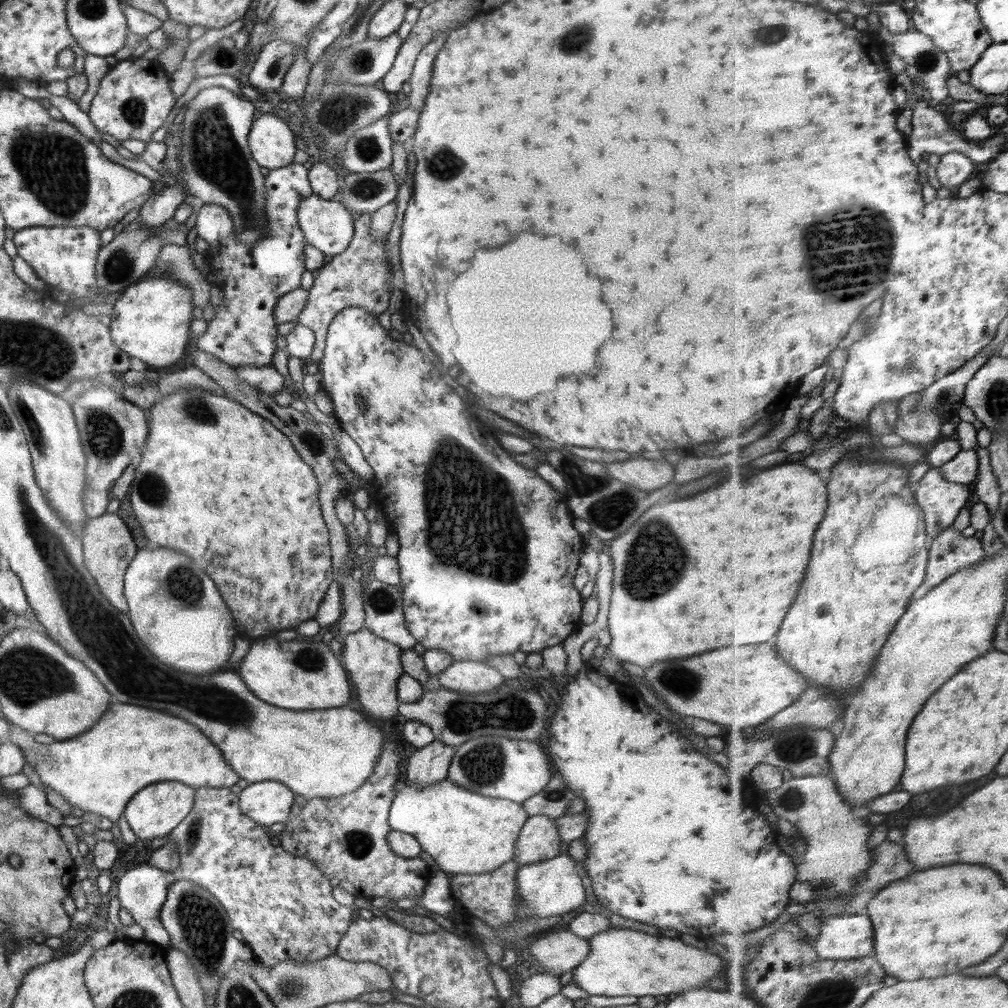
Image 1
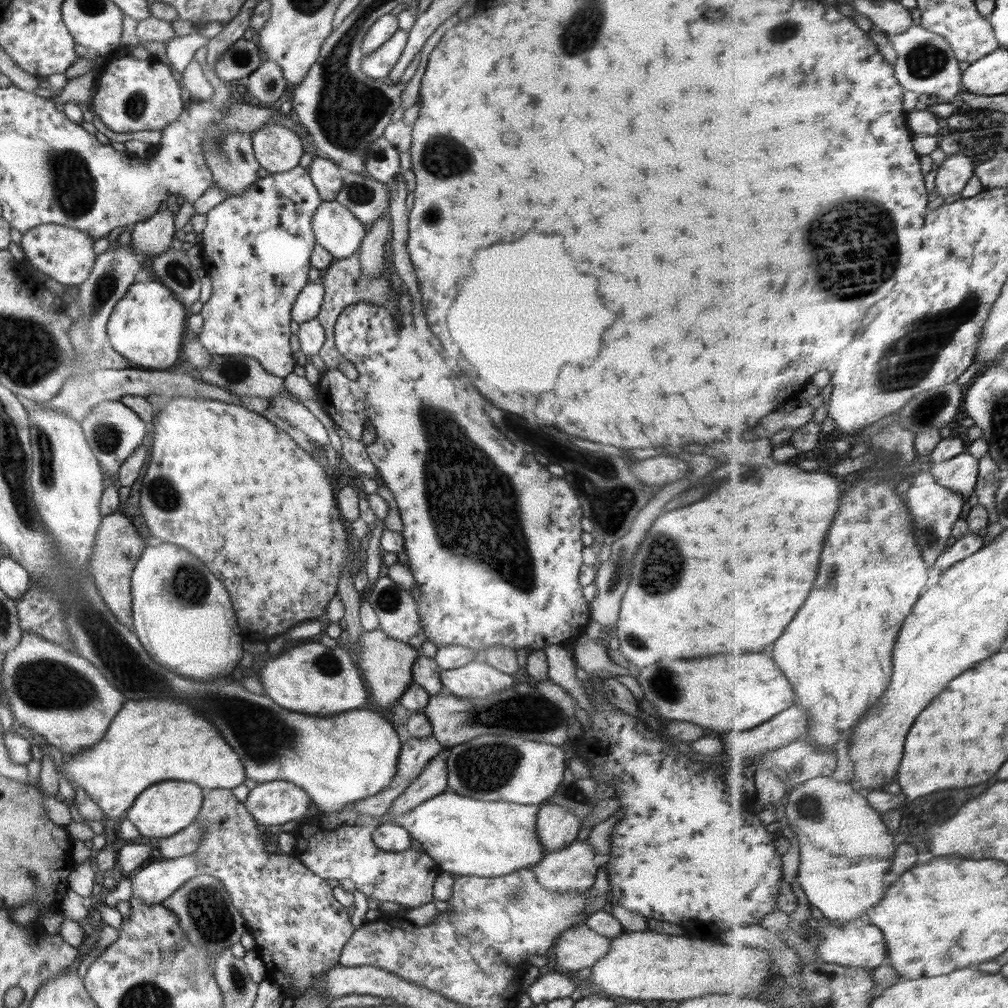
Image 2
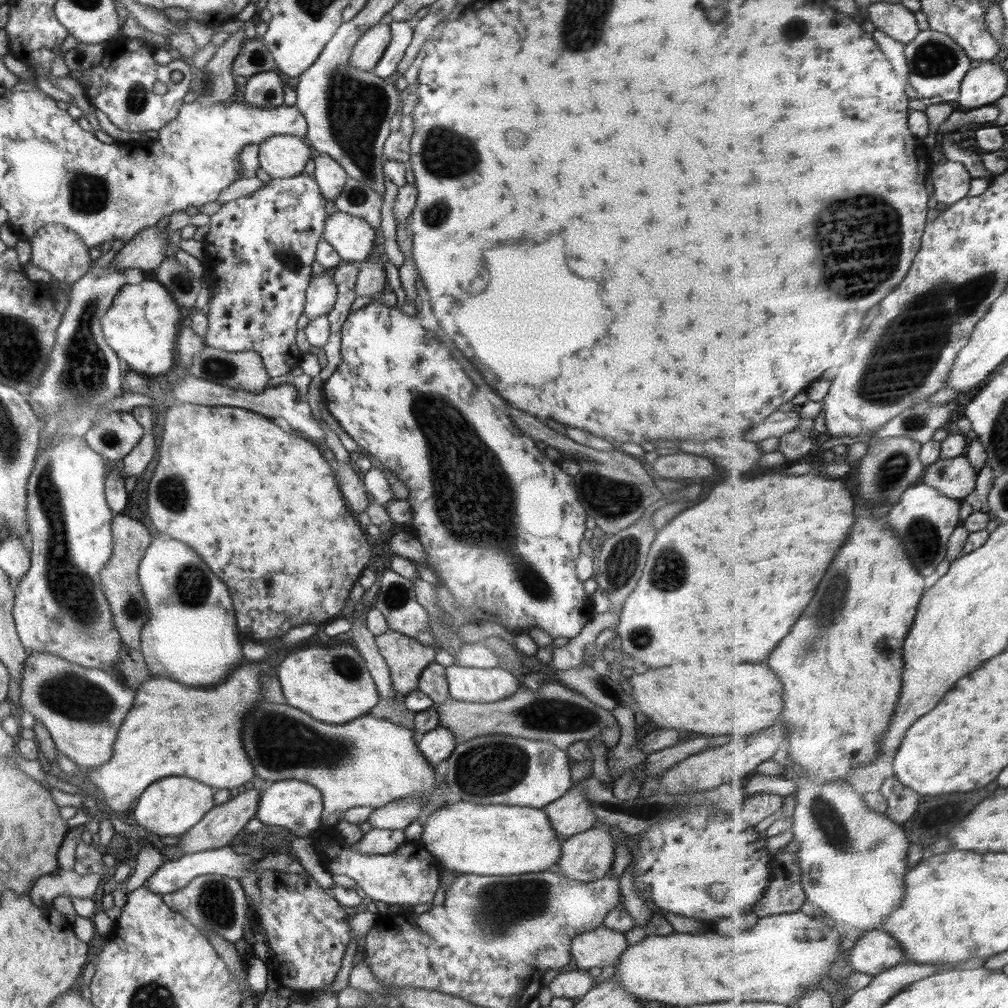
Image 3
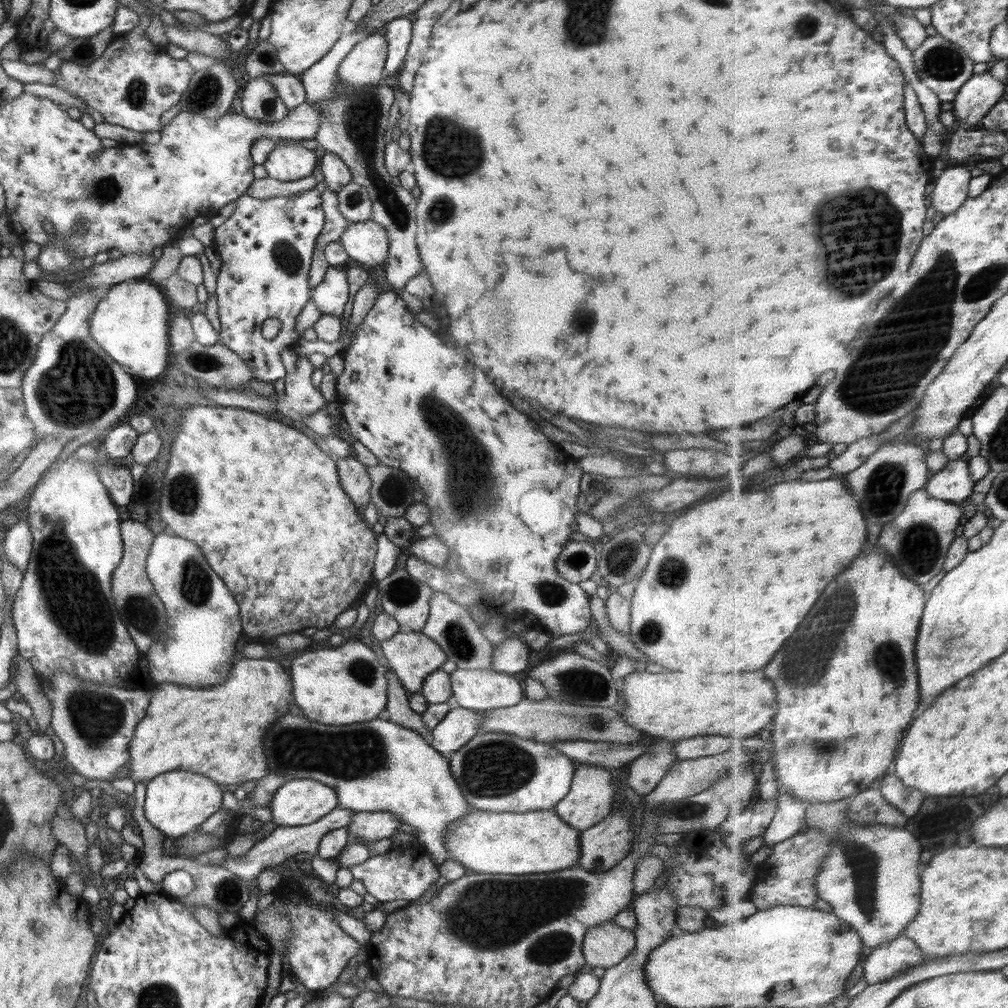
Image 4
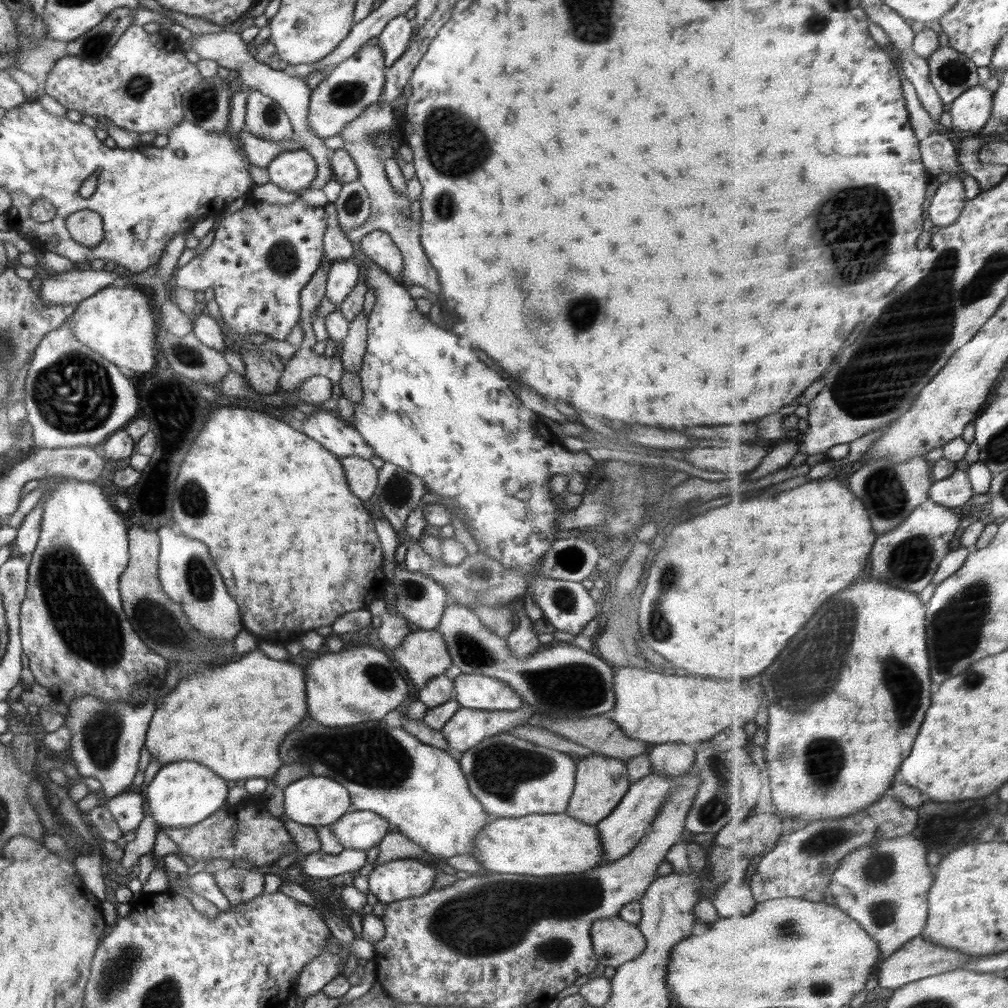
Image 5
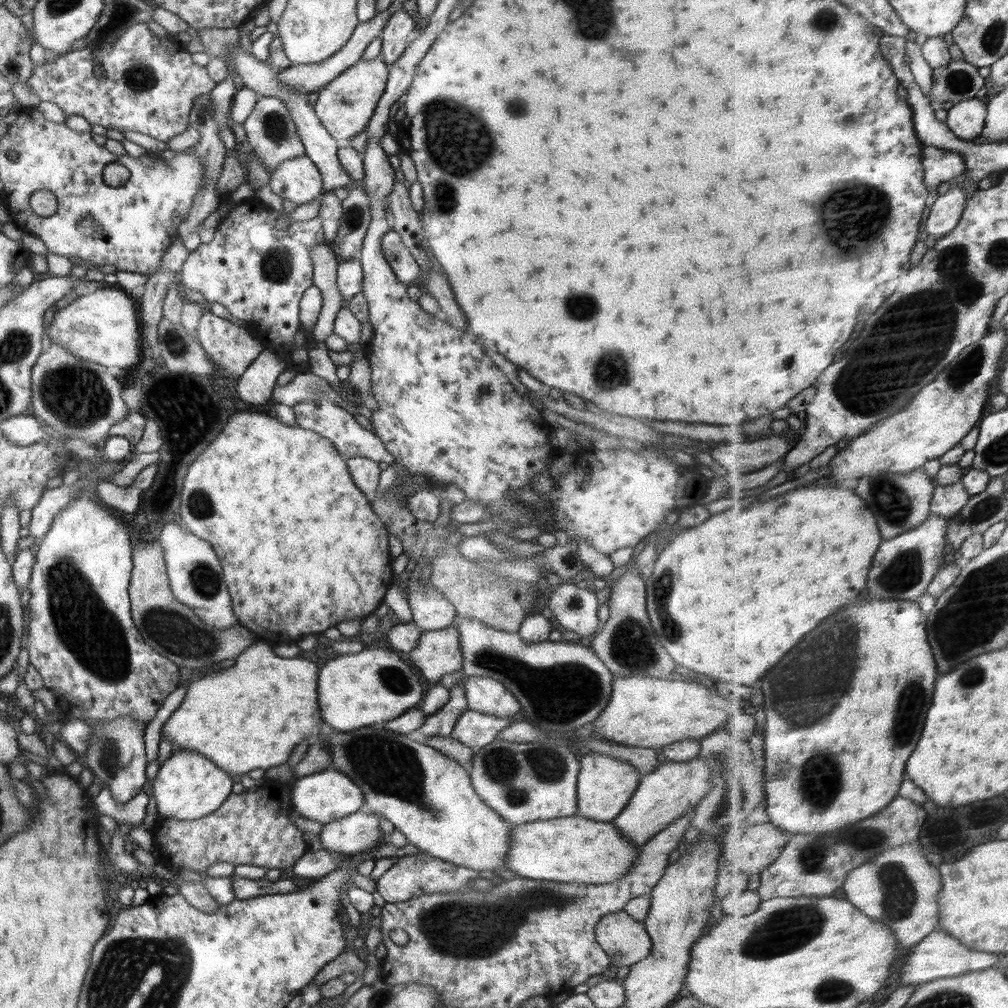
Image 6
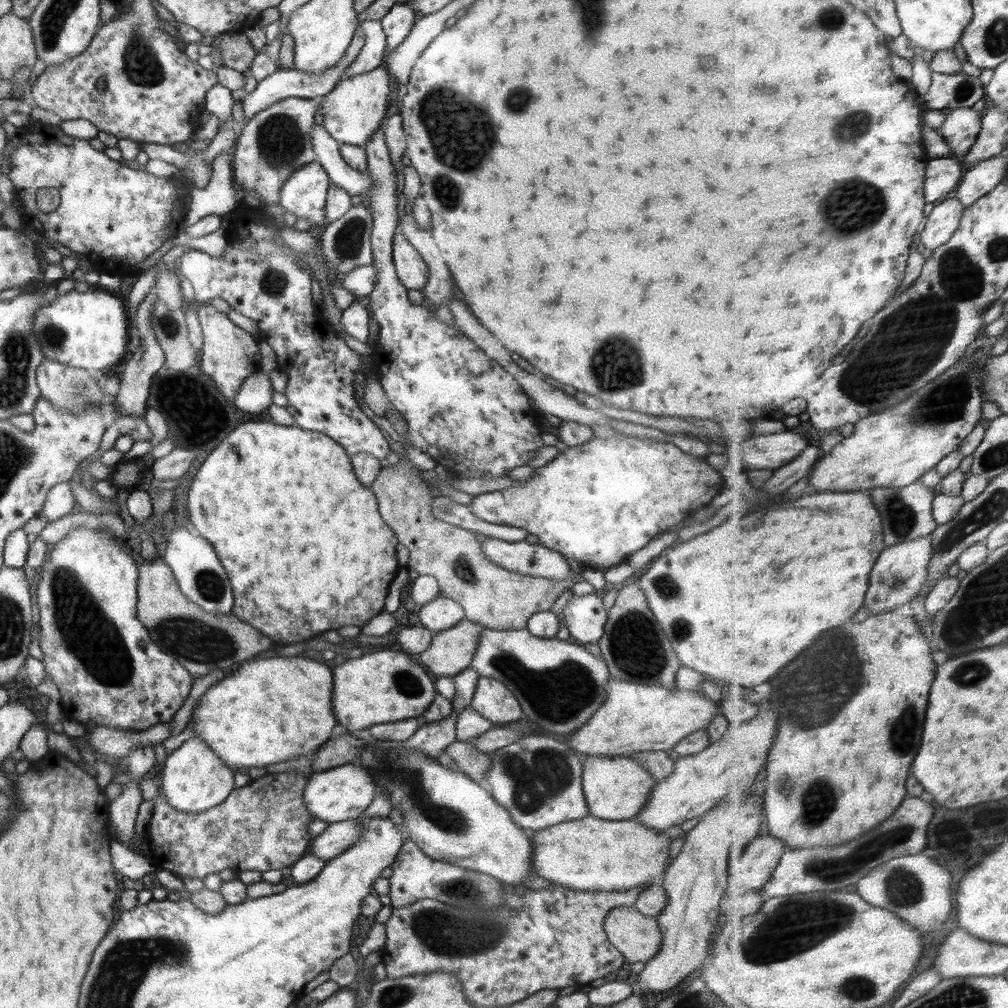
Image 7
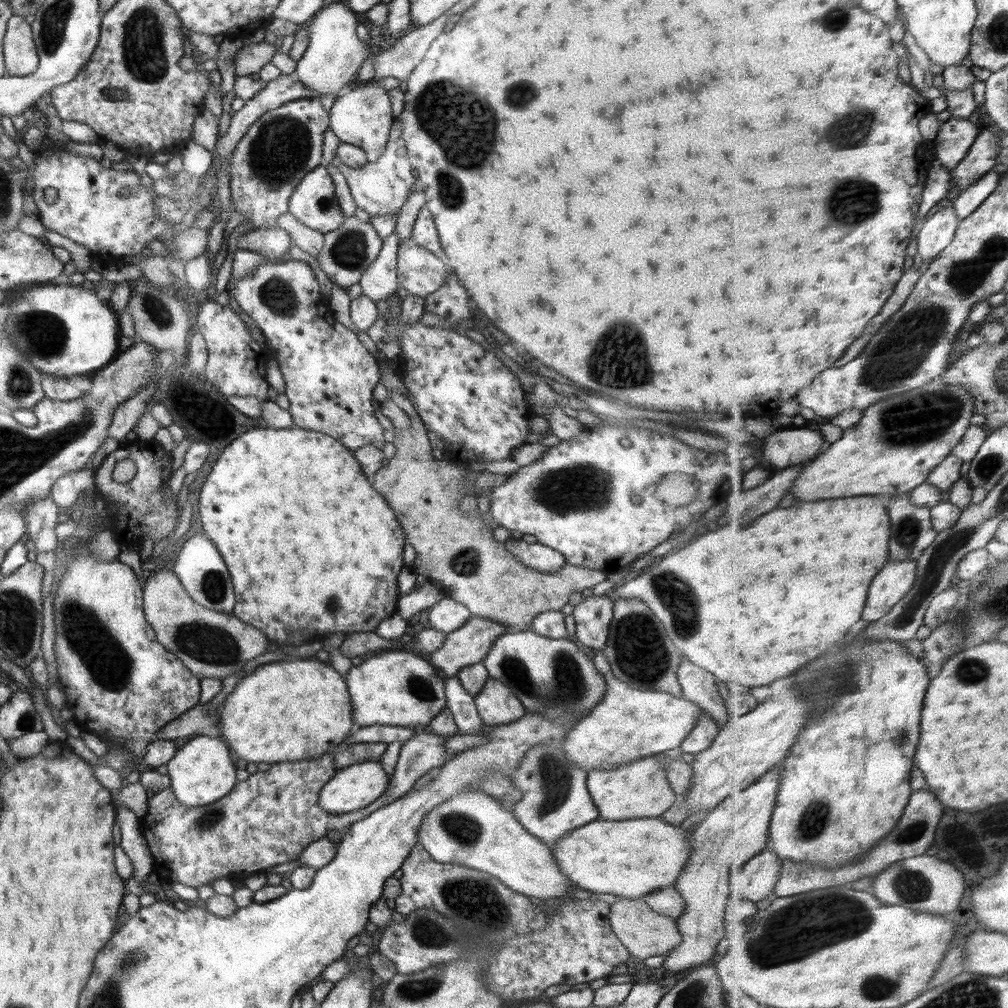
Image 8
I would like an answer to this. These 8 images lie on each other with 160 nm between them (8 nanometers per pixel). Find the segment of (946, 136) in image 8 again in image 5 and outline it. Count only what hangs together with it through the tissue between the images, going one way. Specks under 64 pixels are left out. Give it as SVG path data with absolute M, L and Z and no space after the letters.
M978 85L955 100L951 114L954 129L960 136L980 134L992 121L995 114L995 95L996 92Z

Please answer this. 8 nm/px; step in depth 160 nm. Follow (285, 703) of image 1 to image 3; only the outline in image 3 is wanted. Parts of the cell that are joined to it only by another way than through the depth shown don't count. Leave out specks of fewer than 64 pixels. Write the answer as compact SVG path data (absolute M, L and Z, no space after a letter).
M314 646L294 652L284 658L276 676L290 706L328 724L344 724L368 715L379 701L365 660L352 646Z

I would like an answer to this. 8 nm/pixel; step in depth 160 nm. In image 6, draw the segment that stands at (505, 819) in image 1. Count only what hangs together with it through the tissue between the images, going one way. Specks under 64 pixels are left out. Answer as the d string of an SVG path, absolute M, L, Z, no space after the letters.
M582 816L535 820L512 825L506 870L532 880L575 882L576 884L612 884L633 865L638 847L629 843L612 822L600 822Z

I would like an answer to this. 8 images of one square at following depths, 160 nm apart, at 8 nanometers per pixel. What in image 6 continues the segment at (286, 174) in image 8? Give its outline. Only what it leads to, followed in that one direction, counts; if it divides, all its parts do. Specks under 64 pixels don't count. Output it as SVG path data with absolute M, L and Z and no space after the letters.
M259 96L252 113L241 124L245 128L247 148L255 152L270 175L281 162L305 154L304 145L286 109L287 106L279 98Z

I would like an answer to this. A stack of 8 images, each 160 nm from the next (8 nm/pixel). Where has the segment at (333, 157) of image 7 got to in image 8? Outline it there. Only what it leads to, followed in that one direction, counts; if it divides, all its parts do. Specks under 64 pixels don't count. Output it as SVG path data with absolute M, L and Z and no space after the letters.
M394 118L390 129L387 145L384 152L374 162L367 162L364 166L352 168L346 166L339 158L334 159L332 164L336 165L349 186L351 195L358 208L372 216L379 214L397 214L406 204L408 195L414 187L416 176L414 176L409 154L402 138L402 126L398 118Z

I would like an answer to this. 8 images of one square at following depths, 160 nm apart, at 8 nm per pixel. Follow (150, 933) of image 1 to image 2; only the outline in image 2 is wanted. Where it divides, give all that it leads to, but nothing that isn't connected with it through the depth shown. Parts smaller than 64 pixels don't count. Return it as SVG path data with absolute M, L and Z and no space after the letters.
M196 855L179 856L162 861L147 861L132 879L133 896L142 902L161 904L179 886L199 875Z

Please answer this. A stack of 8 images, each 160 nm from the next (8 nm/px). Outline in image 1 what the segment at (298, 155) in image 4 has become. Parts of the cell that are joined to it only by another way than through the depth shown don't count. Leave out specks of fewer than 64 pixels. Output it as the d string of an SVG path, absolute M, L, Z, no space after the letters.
M262 114L254 120L248 135L248 144L253 159L264 168L282 168L294 160L296 145L282 116Z

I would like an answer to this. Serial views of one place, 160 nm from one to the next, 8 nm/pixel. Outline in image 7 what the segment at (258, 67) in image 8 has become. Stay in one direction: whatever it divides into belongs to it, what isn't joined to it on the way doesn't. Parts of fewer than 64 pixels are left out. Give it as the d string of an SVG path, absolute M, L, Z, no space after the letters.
M230 31L217 34L212 46L220 50L223 66L240 73L250 70L257 54L245 32Z

